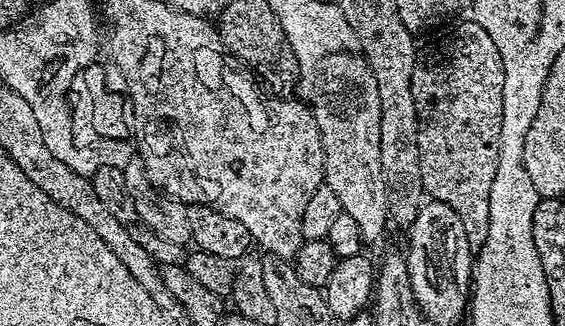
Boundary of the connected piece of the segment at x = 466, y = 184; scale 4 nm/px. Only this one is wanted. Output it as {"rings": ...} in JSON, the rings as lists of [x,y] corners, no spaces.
{"rings":[[[466,19],[466,22],[456,26],[452,31],[448,32],[446,35],[430,42],[428,45],[424,44],[417,50],[417,55],[414,63],[414,71],[411,73],[411,92],[414,98],[415,113],[418,114],[418,159],[421,162],[421,172],[422,172],[422,183],[425,194],[433,201],[437,203],[442,203],[448,205],[450,209],[458,214],[458,219],[462,222],[462,227],[465,230],[467,244],[470,245],[470,249],[474,255],[480,253],[482,245],[486,243],[486,238],[489,237],[490,229],[490,190],[494,183],[495,170],[498,167],[498,146],[501,140],[501,129],[502,129],[502,105],[505,101],[505,66],[502,65],[502,55],[498,50],[498,45],[494,44],[494,41],[490,38],[490,33],[487,33],[486,29],[482,28],[482,25],[478,25],[473,19]]]}

